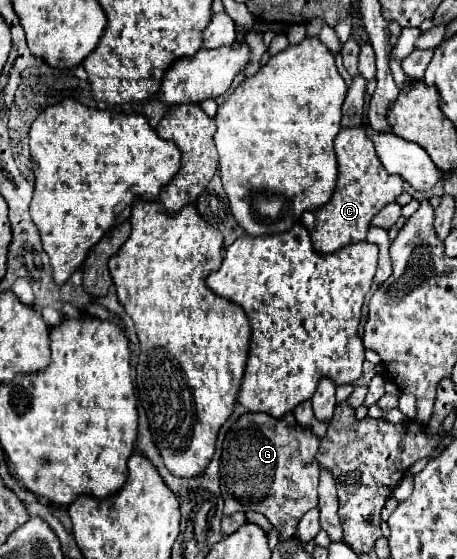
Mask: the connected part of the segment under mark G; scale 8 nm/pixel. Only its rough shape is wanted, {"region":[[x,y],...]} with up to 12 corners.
{"region":[[247,412],[225,440],[225,516],[289,540],[317,506],[319,438]]}

